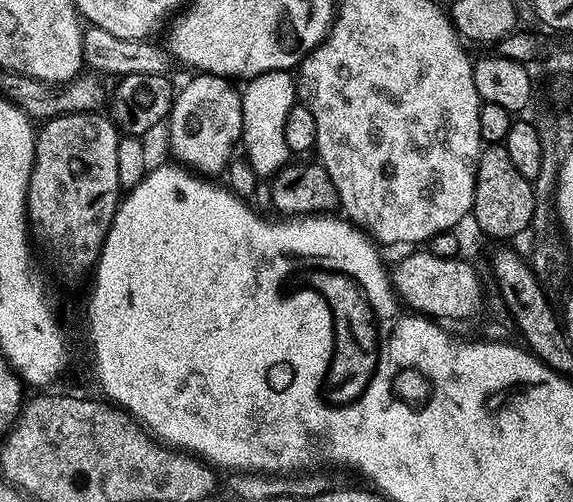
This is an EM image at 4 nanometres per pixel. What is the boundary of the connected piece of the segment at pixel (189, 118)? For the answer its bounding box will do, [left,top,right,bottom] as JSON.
[167,73,242,175]

